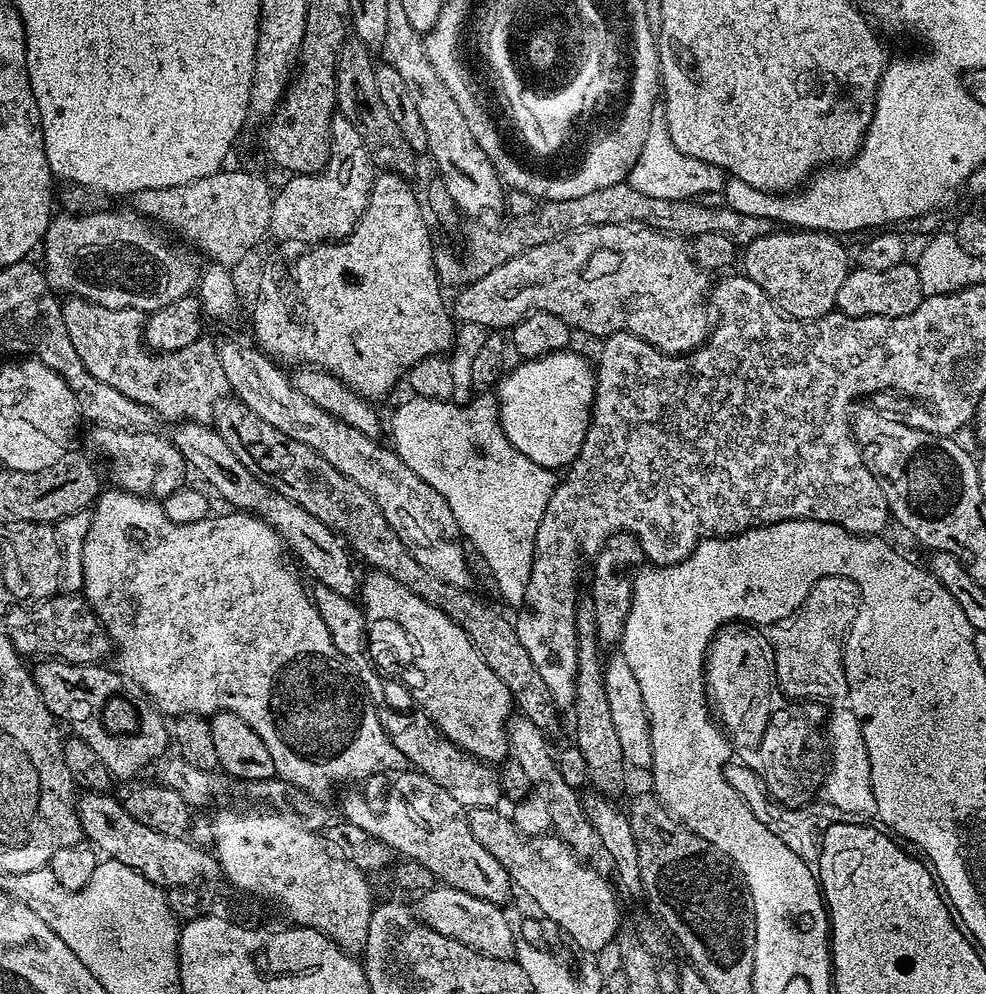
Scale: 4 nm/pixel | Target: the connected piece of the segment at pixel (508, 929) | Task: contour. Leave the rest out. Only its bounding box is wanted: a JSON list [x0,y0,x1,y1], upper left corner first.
[418,886,518,959]

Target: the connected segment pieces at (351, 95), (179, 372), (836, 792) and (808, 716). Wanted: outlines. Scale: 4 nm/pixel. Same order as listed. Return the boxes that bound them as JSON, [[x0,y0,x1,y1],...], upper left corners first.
[[336,38,418,177],[60,298,229,424],[824,707,877,817],[758,706,826,809]]

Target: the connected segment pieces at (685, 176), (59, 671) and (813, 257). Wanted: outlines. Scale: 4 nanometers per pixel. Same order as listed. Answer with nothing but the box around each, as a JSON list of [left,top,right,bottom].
[[628,116,726,201],[32,659,126,724],[743,230,850,321]]

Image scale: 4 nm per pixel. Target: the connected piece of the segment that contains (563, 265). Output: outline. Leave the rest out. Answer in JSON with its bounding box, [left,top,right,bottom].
[450,224,710,356]

